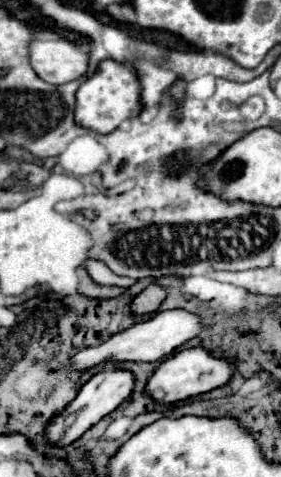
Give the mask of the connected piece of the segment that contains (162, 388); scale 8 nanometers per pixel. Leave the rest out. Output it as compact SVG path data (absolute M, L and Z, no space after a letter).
M203 347L183 349L183 351L177 351L175 355L167 357L165 361L161 361L161 365L155 369L151 379L147 381L147 393L157 403L175 403L175 401L183 401L187 397L207 393L207 391L217 389L221 385L227 385L233 375L235 375L233 361L223 359L223 357L215 357L211 351L207 351Z

